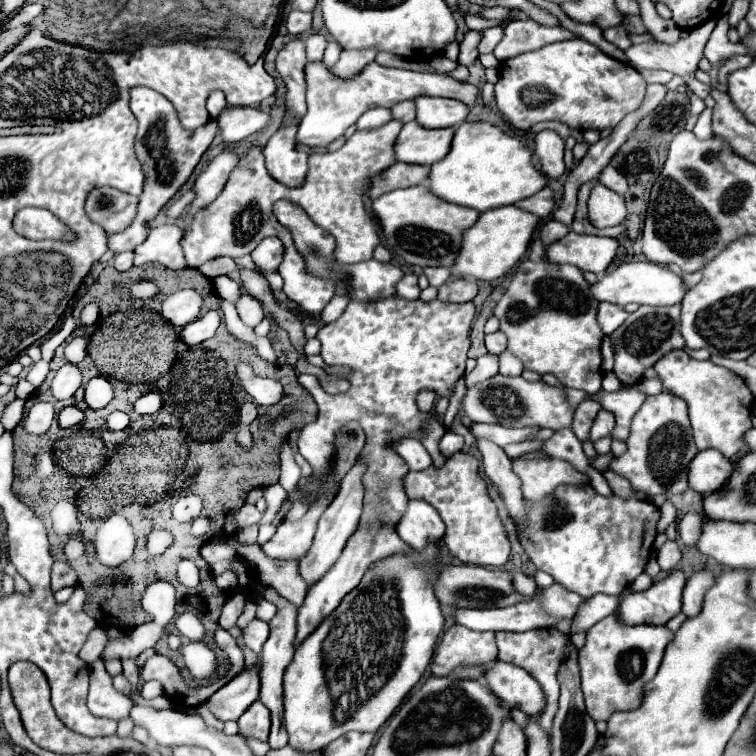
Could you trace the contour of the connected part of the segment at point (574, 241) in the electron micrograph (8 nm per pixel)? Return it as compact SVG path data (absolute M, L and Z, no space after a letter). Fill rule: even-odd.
M568 232L562 240L546 248L546 260L554 264L572 264L580 270L604 274L616 258L618 240Z

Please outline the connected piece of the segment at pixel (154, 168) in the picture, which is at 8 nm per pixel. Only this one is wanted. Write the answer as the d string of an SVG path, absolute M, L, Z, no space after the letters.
M134 88L130 108L134 116L138 118L138 136L136 136L136 156L142 162L146 180L144 180L144 192L140 194L138 204L138 216L134 222L118 234L108 236L108 248L112 252L128 252L134 250L148 234L148 224L158 216L162 206L178 192L178 188L188 180L196 164L200 162L202 154L208 150L216 136L216 120L210 120L208 124L196 128L194 132L188 132L178 122L176 110L170 100L166 100L162 94L150 90L150 88Z

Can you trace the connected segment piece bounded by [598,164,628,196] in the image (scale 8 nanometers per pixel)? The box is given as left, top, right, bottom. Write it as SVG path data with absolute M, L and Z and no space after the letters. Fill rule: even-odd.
M606 166L602 172L600 172L600 184L604 184L606 188L610 188L610 190L614 190L616 194L620 194L620 196L624 196L626 194L626 190L628 190L628 182L626 182L626 178L614 168L614 166Z

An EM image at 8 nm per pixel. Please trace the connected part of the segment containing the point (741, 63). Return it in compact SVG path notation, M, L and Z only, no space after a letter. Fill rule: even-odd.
M732 56L732 58L728 58L728 60L722 64L720 72L718 72L718 82L720 82L720 84L726 84L728 76L730 76L734 70L740 70L740 68L744 68L744 66L750 66L750 62L752 62L750 56Z

